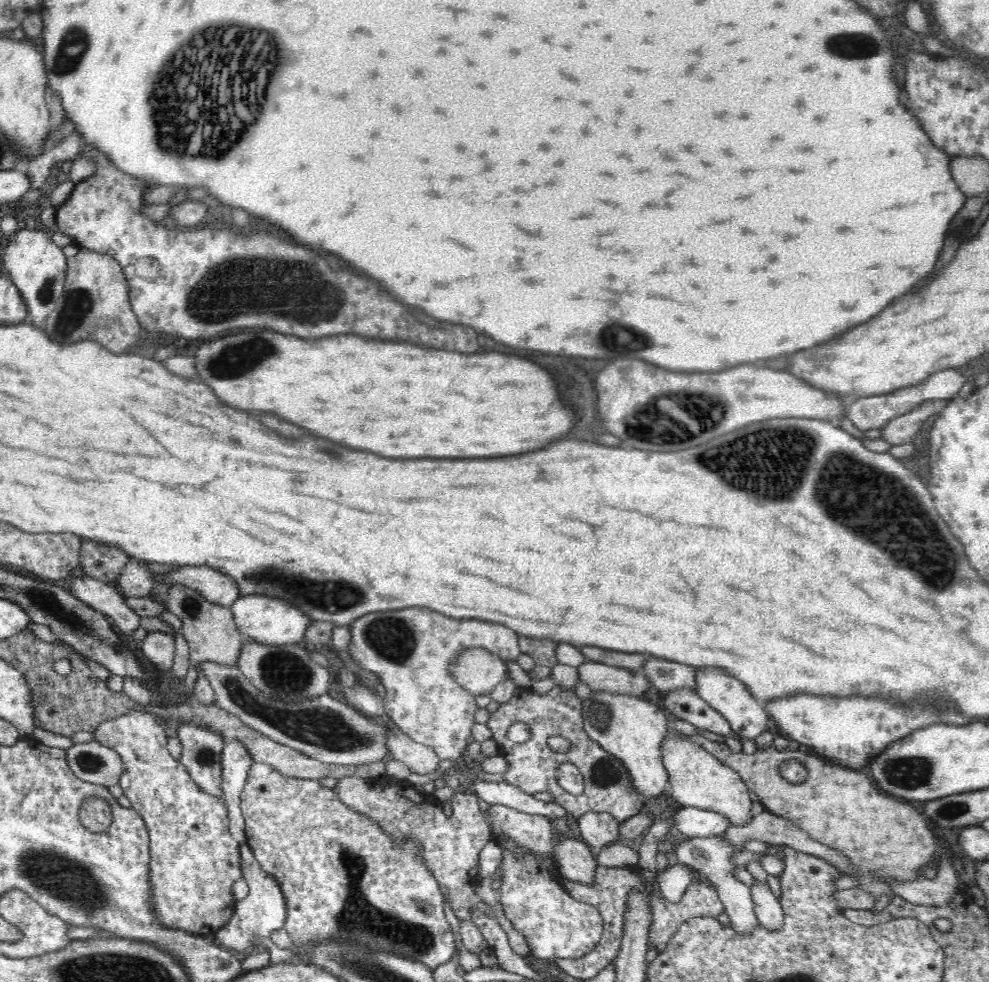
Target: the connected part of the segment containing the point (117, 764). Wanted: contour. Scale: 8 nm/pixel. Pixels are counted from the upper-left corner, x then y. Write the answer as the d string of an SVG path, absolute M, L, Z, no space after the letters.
M98 741L72 745L66 750L66 762L77 778L104 787L118 785L125 772L120 755Z

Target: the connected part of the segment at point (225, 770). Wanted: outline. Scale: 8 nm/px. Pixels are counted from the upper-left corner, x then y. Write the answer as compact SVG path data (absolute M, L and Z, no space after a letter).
M228 741L222 750L222 791L227 805L230 833L239 844L245 842L245 820L240 809L240 794L244 790L253 760L240 741Z

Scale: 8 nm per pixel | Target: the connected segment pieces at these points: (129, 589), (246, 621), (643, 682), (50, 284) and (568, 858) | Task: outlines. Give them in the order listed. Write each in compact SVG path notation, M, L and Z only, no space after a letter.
M131 557L115 585L129 602L141 605L145 599L153 596L154 576L146 561Z
M256 593L236 598L229 608L243 640L252 639L262 644L283 646L286 643L298 643L306 636L306 630L313 621L284 600Z
M582 662L578 666L578 678L592 691L639 696L652 688L652 683L640 671L608 666L604 663Z
M18 229L6 246L1 259L3 269L10 274L13 284L20 290L27 305L27 321L36 327L42 327L44 320L58 306L65 288L68 259L62 253L62 248L52 241L52 235L42 230Z
M567 838L554 848L556 855L556 864L561 876L579 882L580 884L589 884L592 886L596 880L596 868L599 866L596 857L594 857L591 847L586 846L584 842Z

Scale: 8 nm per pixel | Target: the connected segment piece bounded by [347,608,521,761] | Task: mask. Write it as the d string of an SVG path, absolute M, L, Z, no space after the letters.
M404 608L404 610L372 612L360 616L348 625L351 640L348 654L362 668L374 672L386 689L384 701L384 719L392 720L400 731L412 740L432 747L442 760L460 760L464 748L471 741L471 730L475 725L474 712L477 709L475 695L464 690L452 675L449 664L456 655L466 649L486 649L504 661L513 662L520 656L519 634L500 623L492 623L480 619L454 619L428 608Z

